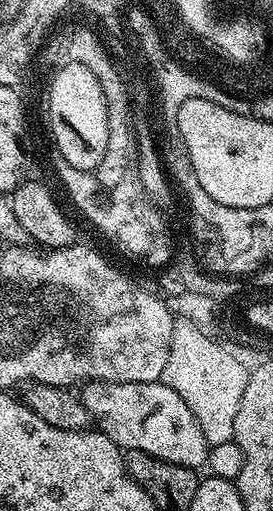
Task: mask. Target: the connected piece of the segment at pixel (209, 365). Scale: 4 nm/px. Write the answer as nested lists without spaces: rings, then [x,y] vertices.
[[[187,327],[187,342],[174,338],[170,355],[162,371],[160,382],[173,389],[181,397],[201,425],[202,435],[208,446],[215,447],[234,438],[233,424],[241,405],[250,370],[244,360],[233,360],[225,351]]]

